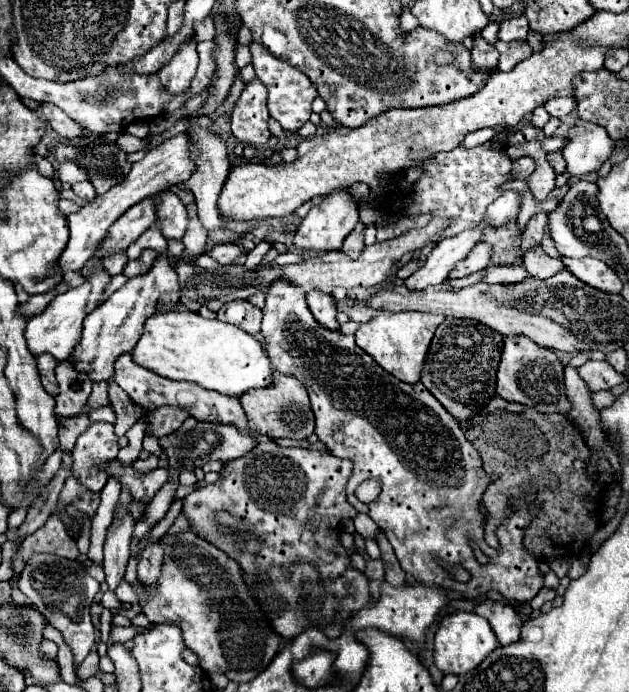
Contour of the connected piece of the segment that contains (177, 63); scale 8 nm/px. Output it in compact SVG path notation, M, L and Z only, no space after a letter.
M192 35L190 39L186 39L180 45L180 51L176 51L176 55L160 69L160 81L162 85L170 91L170 93L184 93L192 81L192 77L196 75L198 69L198 51L196 51L196 35Z

